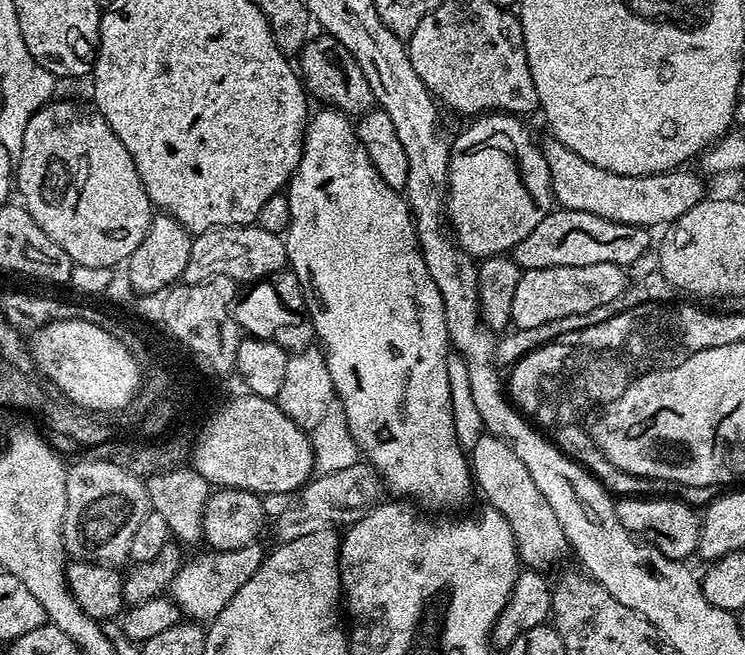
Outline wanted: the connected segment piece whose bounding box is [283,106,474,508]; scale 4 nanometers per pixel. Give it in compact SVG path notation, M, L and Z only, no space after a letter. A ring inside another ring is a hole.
M324 106L319 110L321 112L311 113L304 133L304 149L300 155L300 164L286 185L290 222L283 242L288 252L288 264L292 272L301 280L304 307L307 314L312 315L312 328L320 339L318 344L326 358L326 366L330 366L330 382L335 399L344 407L350 434L360 447L363 459L380 475L383 487L387 491L389 488L396 495L393 497L409 496L410 499L417 500L428 508L456 508L459 504L466 503L468 495L474 492L474 477L469 457L456 437L448 377L450 345L442 294L438 294L438 286L434 286L434 278L430 278L430 270L426 270L426 262L424 255L420 253L420 243L416 240L416 225L407 199L397 189L386 186L386 182L382 182L374 162L370 162L366 150L360 145L360 139L356 137L353 121L345 113L337 112L334 108Z

